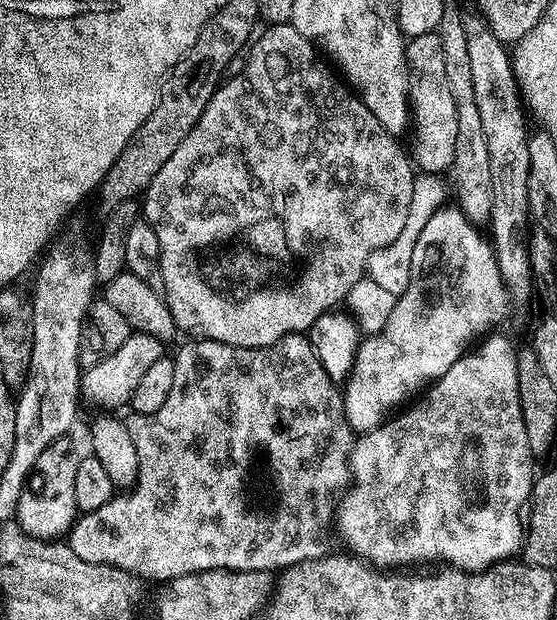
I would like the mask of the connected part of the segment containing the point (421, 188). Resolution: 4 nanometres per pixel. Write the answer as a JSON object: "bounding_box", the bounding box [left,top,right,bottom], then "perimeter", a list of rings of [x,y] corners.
{"bounding_box":[347,173,446,336],"perimeter":[[[424,173],[418,174],[413,180],[413,196],[411,197],[411,209],[407,213],[407,225],[403,225],[403,233],[400,239],[393,242],[392,247],[381,249],[381,283],[389,283],[389,287],[383,289],[377,282],[371,281],[367,277],[355,281],[355,285],[351,285],[347,307],[350,307],[348,310],[366,336],[377,335],[384,329],[391,317],[395,297],[400,295],[403,288],[409,284],[405,280],[405,251],[413,251],[413,246],[423,225],[427,225],[429,218],[446,202],[445,187],[441,181],[443,181],[441,175]]]}

